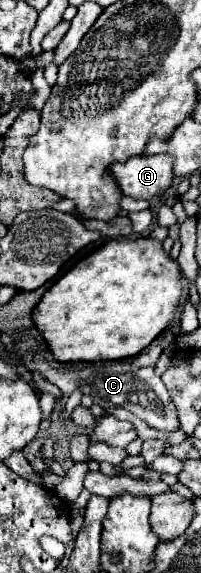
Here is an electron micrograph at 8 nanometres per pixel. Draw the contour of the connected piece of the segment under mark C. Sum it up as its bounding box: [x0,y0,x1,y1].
[16,334,180,430]

